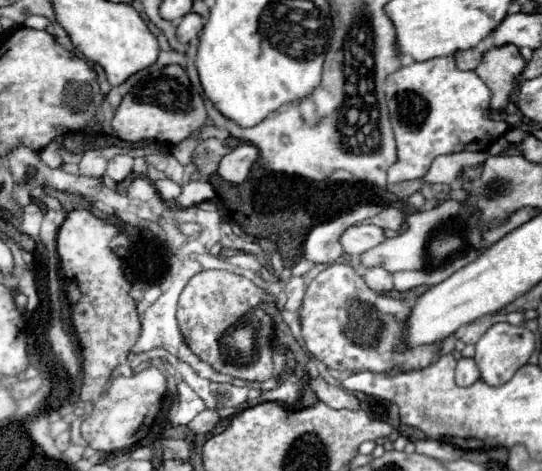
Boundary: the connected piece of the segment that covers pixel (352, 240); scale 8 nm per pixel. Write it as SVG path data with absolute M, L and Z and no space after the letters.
M362 223L362 225L352 225L348 227L342 235L340 235L340 243L342 243L342 249L348 253L348 255L360 255L368 249L372 249L374 245L382 243L386 237L384 237L384 231L376 225L368 225L368 223Z

